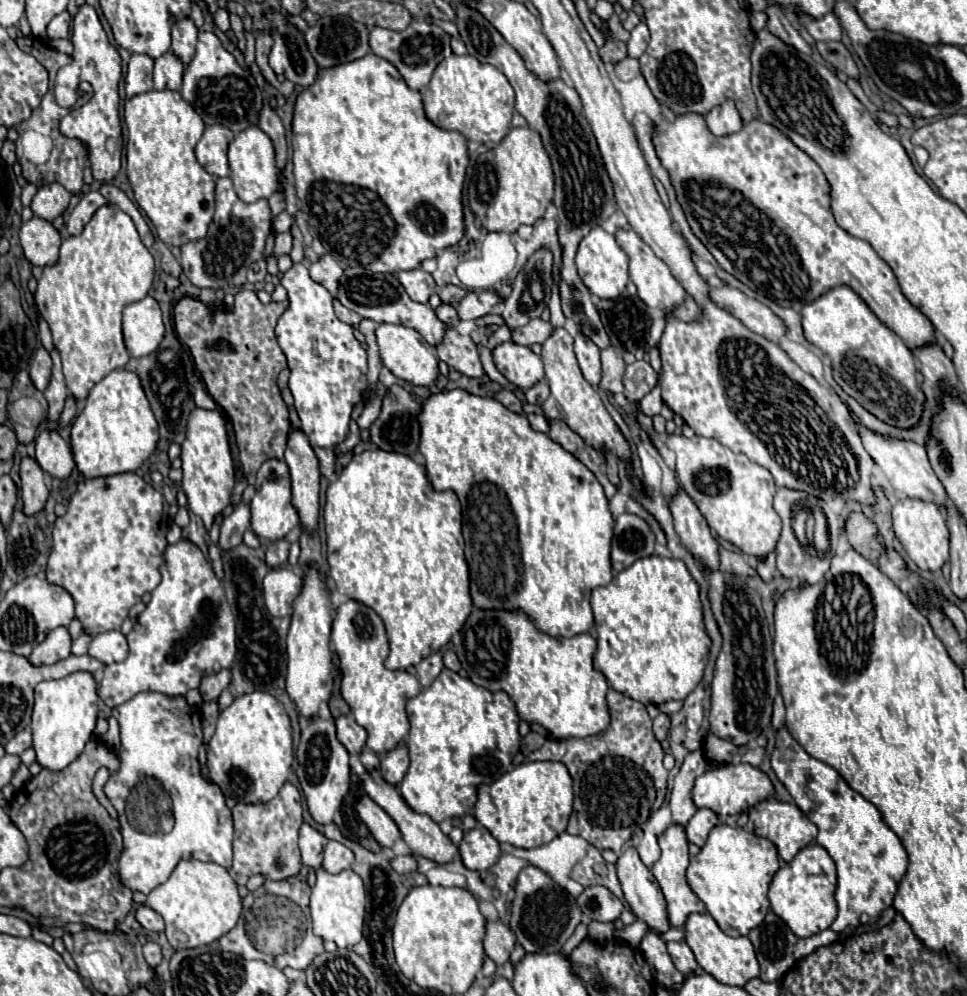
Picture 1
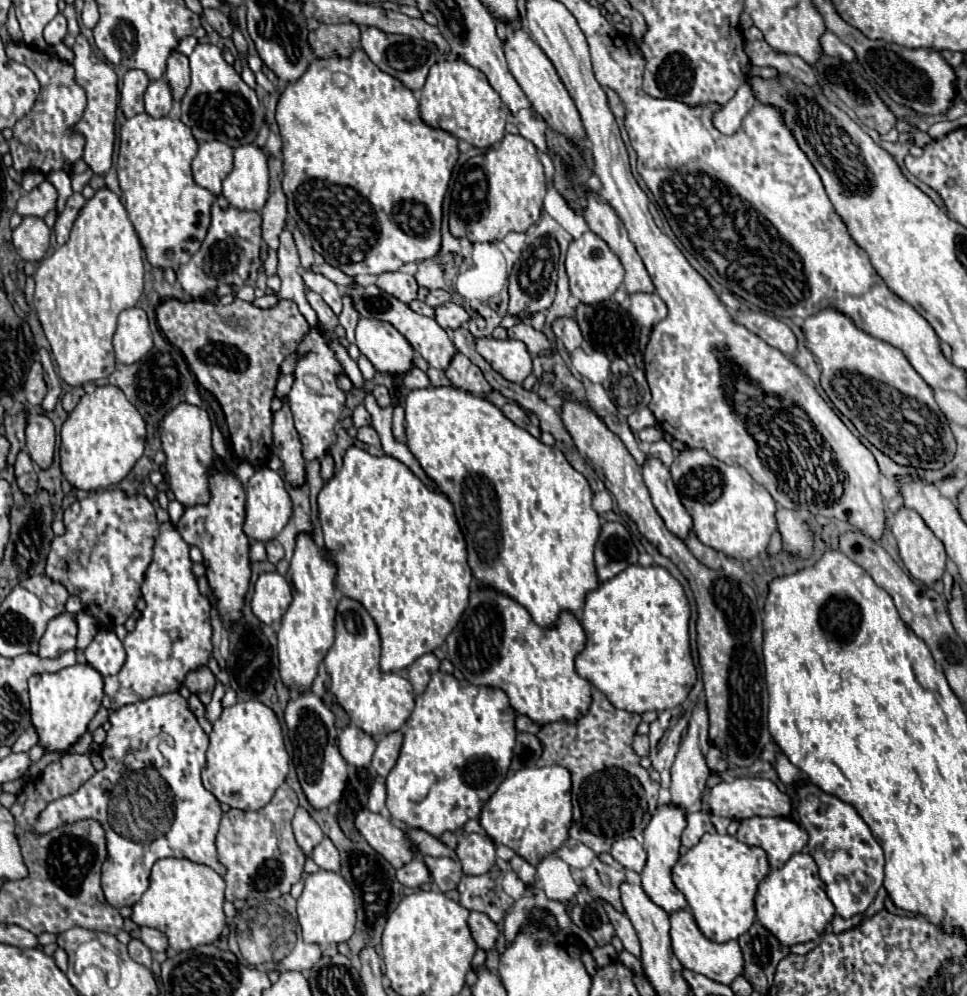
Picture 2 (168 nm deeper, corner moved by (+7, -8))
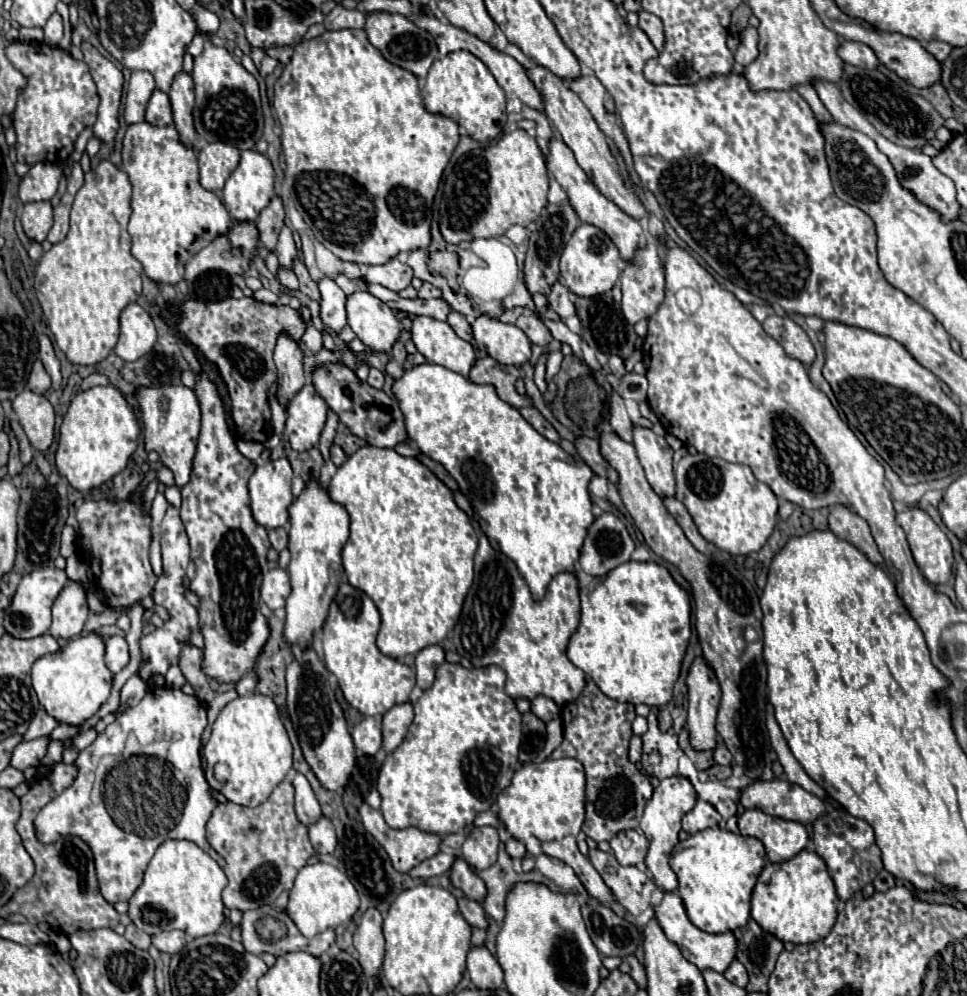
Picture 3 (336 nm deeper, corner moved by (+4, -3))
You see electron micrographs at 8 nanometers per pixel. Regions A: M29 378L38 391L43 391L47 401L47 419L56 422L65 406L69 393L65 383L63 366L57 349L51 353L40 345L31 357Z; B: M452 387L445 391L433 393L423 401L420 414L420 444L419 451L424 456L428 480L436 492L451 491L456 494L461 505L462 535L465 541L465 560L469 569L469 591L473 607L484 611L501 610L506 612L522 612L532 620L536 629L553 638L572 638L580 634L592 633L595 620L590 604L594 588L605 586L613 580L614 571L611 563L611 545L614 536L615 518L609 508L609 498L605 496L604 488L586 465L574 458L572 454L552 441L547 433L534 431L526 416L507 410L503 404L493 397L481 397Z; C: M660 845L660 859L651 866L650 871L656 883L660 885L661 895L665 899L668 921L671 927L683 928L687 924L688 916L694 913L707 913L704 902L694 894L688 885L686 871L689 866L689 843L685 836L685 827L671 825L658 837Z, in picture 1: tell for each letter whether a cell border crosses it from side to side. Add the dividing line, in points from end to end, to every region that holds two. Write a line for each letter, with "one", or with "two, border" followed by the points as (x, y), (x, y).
A: two, border (51, 353), (50, 378), (47, 386), (42, 390)
B: one
C: one

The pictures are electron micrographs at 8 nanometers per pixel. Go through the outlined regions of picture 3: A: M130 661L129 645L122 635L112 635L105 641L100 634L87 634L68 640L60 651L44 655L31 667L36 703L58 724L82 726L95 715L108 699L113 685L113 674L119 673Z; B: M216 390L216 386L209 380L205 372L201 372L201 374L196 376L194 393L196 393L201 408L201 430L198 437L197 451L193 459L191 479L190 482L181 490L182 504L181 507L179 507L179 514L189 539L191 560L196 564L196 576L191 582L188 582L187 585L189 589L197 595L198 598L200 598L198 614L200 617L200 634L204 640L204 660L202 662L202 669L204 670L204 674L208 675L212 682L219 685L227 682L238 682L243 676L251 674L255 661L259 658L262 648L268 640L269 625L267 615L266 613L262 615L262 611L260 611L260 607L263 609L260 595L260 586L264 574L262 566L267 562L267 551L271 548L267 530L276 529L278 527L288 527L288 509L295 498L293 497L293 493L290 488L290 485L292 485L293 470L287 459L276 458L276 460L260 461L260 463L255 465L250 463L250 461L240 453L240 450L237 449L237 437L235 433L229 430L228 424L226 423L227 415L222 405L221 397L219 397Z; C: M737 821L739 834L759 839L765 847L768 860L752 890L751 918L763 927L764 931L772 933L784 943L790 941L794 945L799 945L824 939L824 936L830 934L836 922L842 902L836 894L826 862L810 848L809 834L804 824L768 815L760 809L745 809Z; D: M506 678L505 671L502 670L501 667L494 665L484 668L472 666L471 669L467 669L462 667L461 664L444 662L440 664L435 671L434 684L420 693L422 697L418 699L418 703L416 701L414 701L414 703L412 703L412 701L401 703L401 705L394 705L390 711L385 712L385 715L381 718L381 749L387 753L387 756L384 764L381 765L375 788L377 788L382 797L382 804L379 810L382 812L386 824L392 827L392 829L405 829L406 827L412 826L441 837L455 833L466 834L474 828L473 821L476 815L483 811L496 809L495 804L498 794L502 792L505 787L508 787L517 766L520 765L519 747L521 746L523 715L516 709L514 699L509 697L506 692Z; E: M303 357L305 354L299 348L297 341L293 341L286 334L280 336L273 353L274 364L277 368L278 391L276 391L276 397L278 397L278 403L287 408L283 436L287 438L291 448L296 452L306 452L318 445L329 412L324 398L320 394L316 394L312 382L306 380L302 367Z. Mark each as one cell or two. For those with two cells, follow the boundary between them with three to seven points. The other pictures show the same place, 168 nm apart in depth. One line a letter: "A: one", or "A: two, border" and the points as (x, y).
A: two, border (104, 641), (104, 662), (113, 673)
B: two, border (256, 465), (247, 483), (249, 509), (252, 517), (267, 529)
C: two, border (809, 847), (803, 848), (785, 860), (779, 862), (768, 861)
D: two, border (413, 703), (413, 715), (407, 728), (407, 733), (399, 745), (387, 754)
E: two, border (307, 381), (291, 398), (287, 407)

